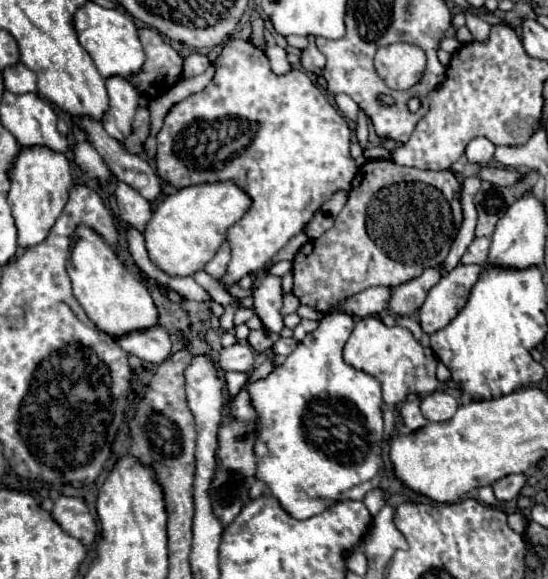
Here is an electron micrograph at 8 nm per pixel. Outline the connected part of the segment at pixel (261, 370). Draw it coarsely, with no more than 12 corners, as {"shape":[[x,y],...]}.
{"shape":[[273,359],[263,361],[249,373],[247,383],[265,379],[275,369]]}

